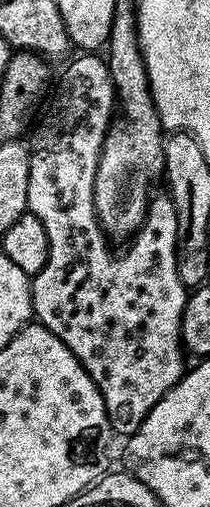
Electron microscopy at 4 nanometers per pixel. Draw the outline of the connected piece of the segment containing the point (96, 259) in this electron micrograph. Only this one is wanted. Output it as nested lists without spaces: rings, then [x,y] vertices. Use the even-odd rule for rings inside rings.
[[[97,55],[77,56],[81,57],[75,58],[62,71],[61,78],[58,81],[56,78],[55,84],[52,86],[51,92],[48,94],[47,100],[44,102],[43,108],[40,110],[39,116],[36,118],[35,124],[27,137],[29,166],[31,167],[31,175],[27,183],[28,212],[35,214],[39,219],[39,223],[43,223],[44,229],[47,230],[47,243],[49,244],[47,263],[43,267],[43,271],[39,271],[31,278],[33,317],[40,324],[45,325],[47,331],[51,331],[59,339],[63,339],[63,343],[67,343],[67,347],[73,352],[75,359],[79,359],[79,363],[83,363],[87,375],[91,375],[91,379],[99,387],[99,391],[103,395],[105,406],[107,407],[107,415],[109,416],[109,422],[114,434],[121,435],[122,433],[122,435],[128,435],[138,429],[143,423],[145,416],[151,411],[151,407],[155,407],[155,403],[159,403],[159,399],[163,399],[165,392],[171,387],[175,387],[175,383],[180,381],[187,372],[187,364],[185,365],[186,354],[183,352],[181,343],[181,316],[185,306],[187,287],[177,274],[177,216],[175,215],[173,198],[168,195],[162,195],[162,197],[154,196],[150,200],[149,209],[145,213],[145,222],[141,224],[135,236],[128,242],[128,245],[130,245],[126,253],[121,253],[116,257],[109,250],[110,242],[107,240],[105,232],[101,230],[100,223],[97,222],[97,212],[93,202],[93,179],[97,170],[99,155],[101,154],[101,144],[105,141],[105,132],[109,129],[115,117],[115,90],[113,80],[109,75],[108,64],[102,58],[100,61]]]

